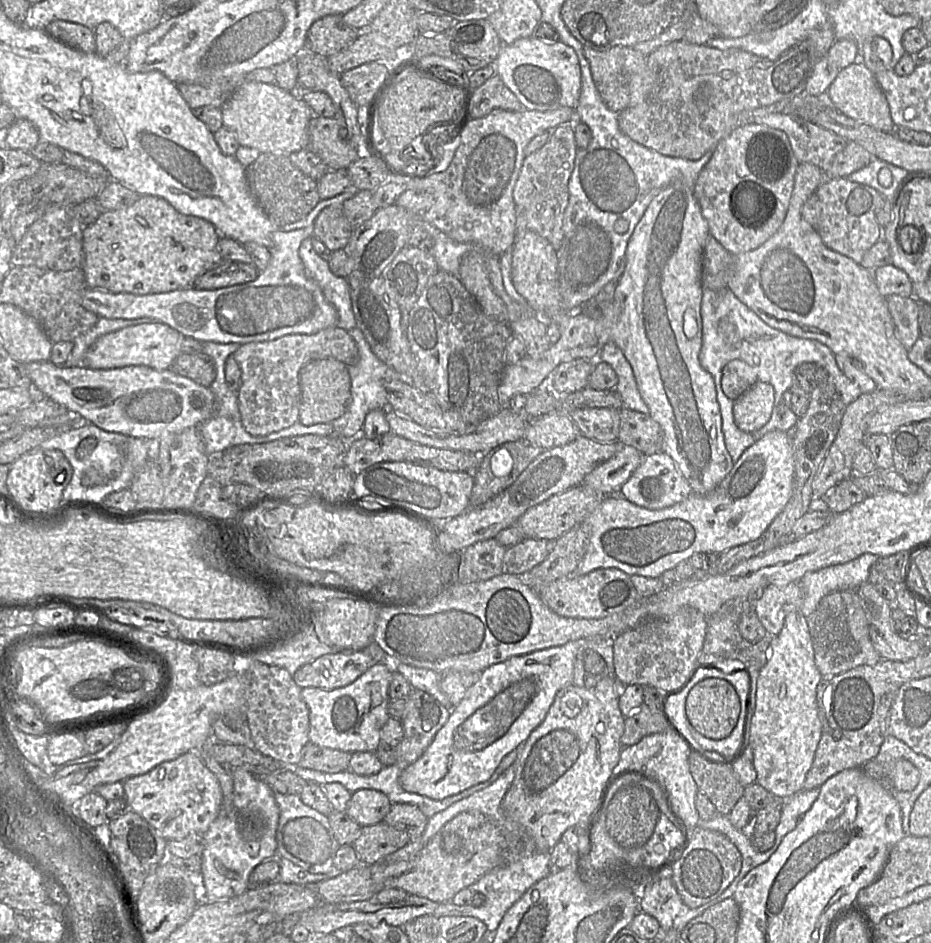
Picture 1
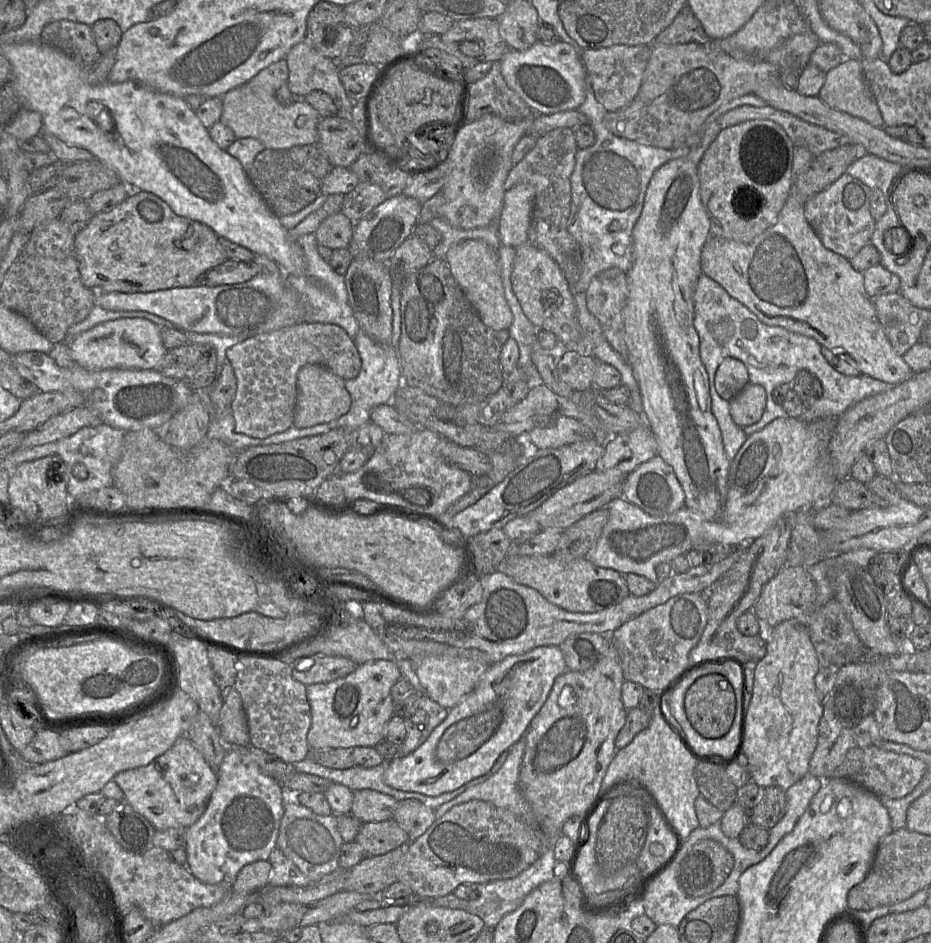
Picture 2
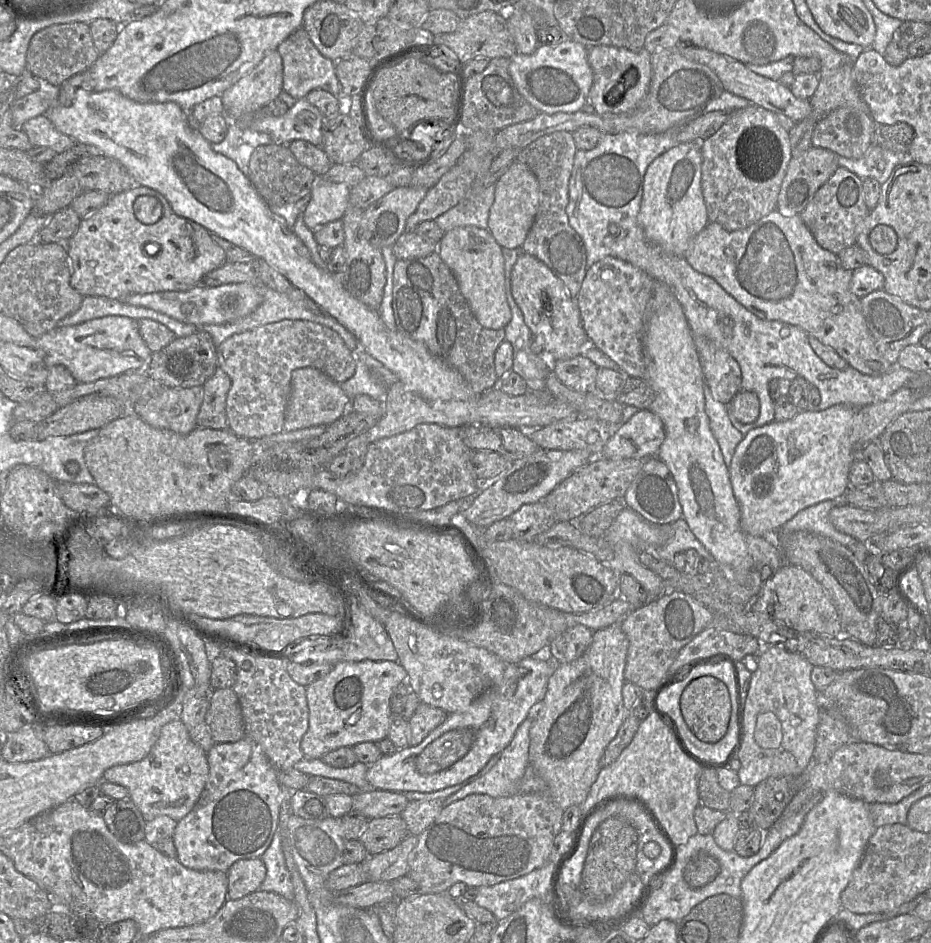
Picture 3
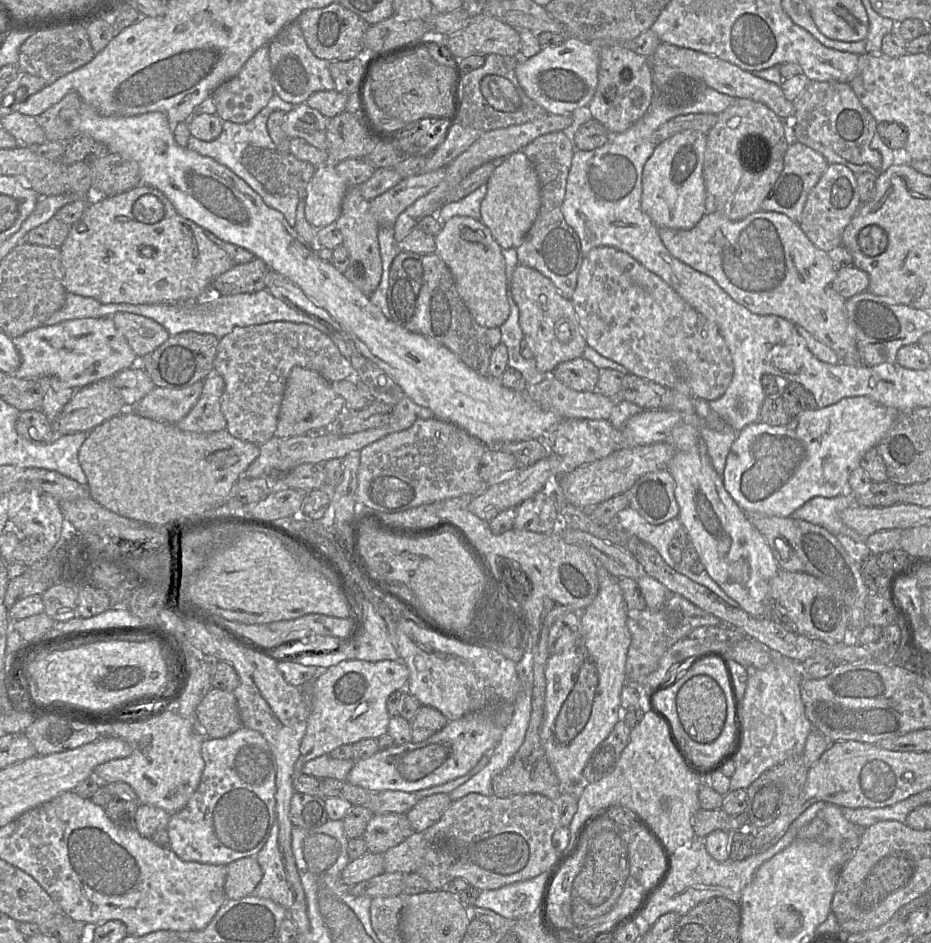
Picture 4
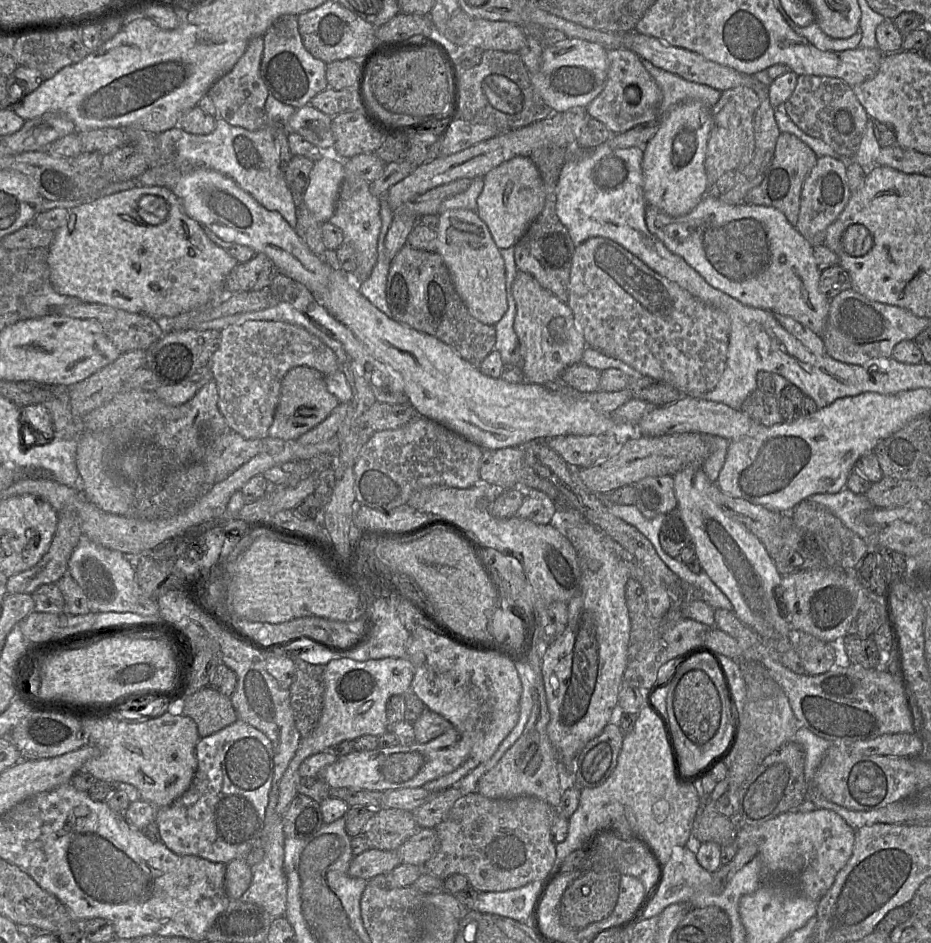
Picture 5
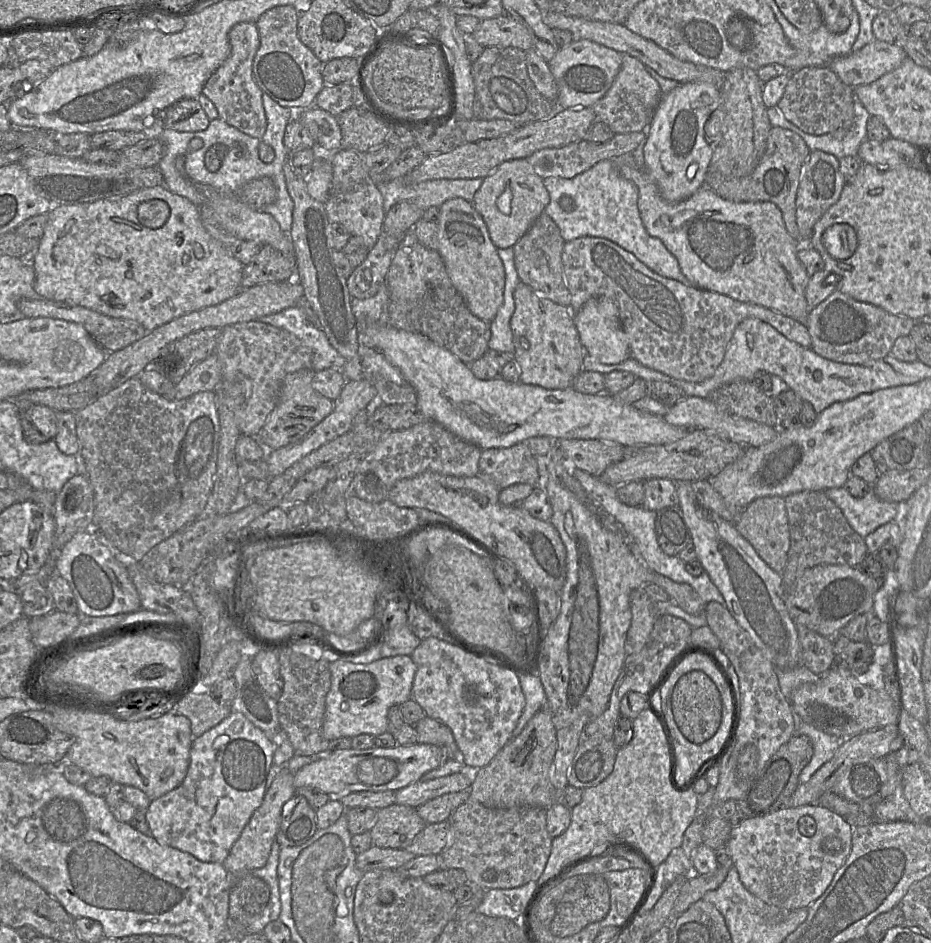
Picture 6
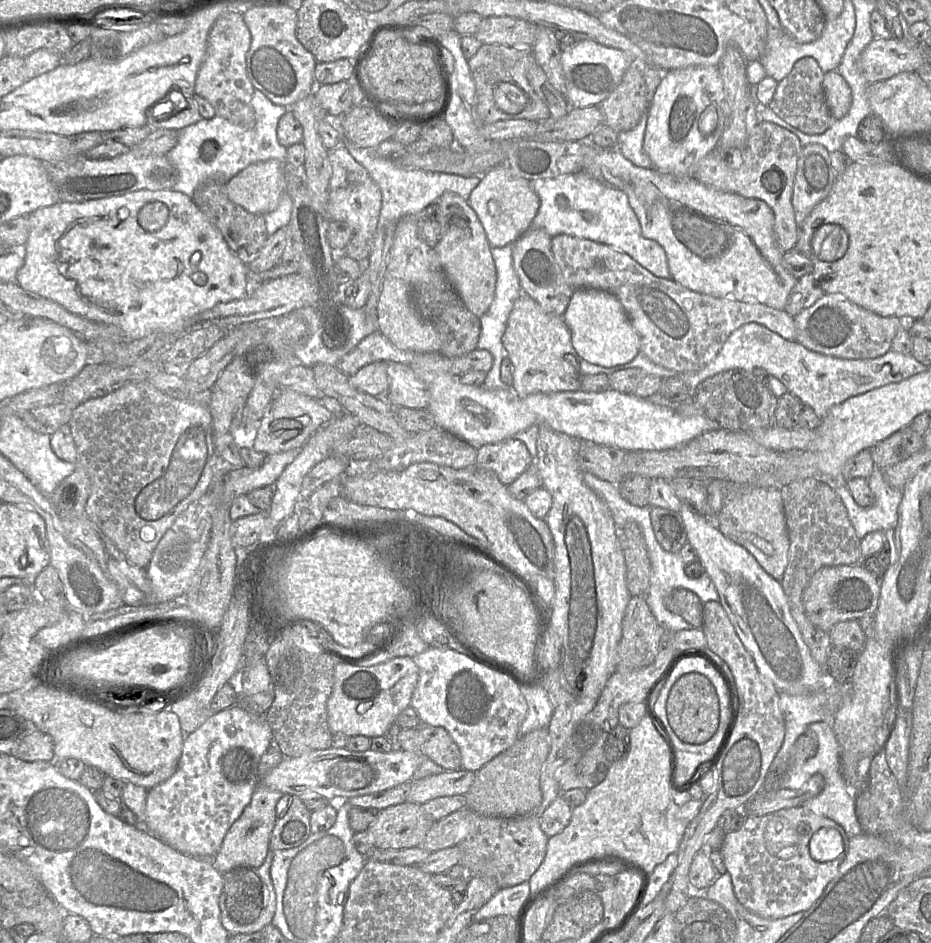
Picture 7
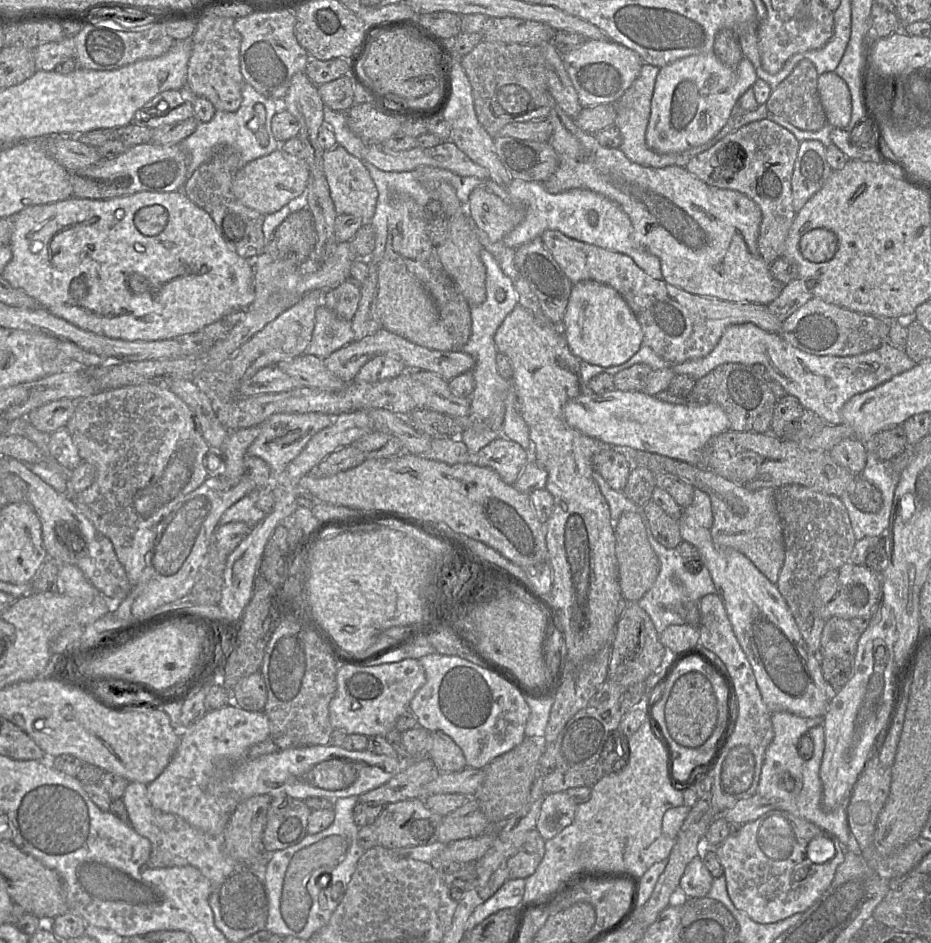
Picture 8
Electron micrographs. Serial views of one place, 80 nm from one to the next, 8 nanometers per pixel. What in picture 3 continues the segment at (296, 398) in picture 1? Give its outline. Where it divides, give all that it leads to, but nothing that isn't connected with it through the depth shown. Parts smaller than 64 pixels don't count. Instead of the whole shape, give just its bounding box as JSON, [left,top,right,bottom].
[217,320,356,440]

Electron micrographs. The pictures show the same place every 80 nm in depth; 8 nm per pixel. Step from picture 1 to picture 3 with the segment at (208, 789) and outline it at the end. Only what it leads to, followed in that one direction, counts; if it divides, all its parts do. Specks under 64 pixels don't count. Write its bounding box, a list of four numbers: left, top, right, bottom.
[103,718,208,821]

